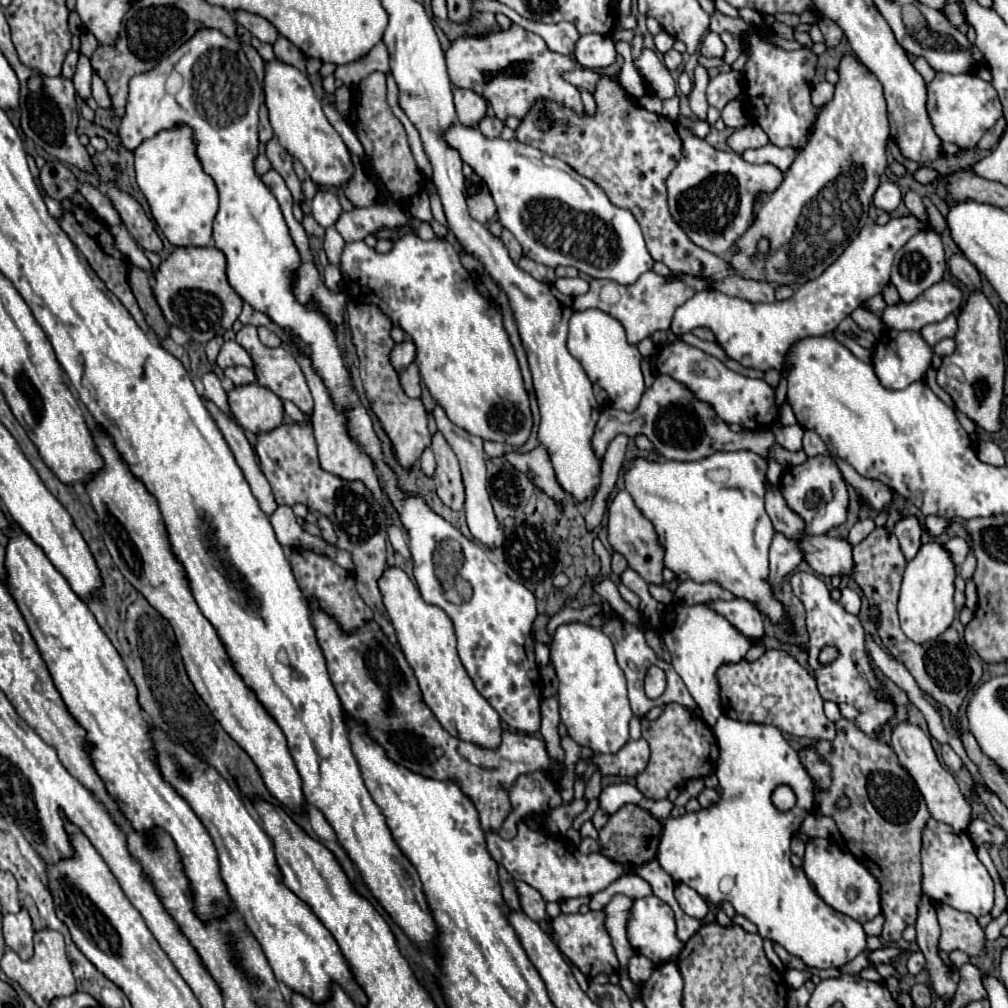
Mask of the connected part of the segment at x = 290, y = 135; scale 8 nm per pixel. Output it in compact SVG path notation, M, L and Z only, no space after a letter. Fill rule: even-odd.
M278 59L266 61L264 63L264 103L268 107L270 125L280 145L304 165L310 179L316 185L328 185L328 187L346 185L346 181L352 175L350 153L344 141L340 139L340 135L324 117L322 105L316 99L308 77L300 73L296 67L282 63Z

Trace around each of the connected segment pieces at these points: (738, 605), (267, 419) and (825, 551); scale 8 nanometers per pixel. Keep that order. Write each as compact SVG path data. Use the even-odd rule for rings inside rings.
M746 599L712 601L712 603L706 603L706 605L712 611L720 613L740 633L744 633L744 637L750 637L752 641L758 641L764 635L764 617Z
M258 383L234 387L228 393L228 405L238 425L256 435L276 429L284 417L280 397Z
M830 535L800 537L804 545L804 561L818 575L850 575L852 573L852 545L846 539L834 539Z

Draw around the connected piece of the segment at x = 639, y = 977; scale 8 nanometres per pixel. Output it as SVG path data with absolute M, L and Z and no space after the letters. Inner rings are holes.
M636 953L626 967L626 973L634 985L642 985L642 981L646 981L652 971L654 971L654 963L640 953Z

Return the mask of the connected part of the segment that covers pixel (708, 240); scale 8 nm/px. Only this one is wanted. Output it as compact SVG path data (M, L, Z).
M678 127L682 139L682 159L678 161L676 169L668 177L668 203L674 221L684 229L684 233L700 247L714 255L726 255L734 247L734 243L746 233L752 213L754 213L754 197L758 191L772 193L780 183L784 173L774 165L750 165L742 159L742 155L734 151L718 151L708 145L704 139L690 135L686 129Z

